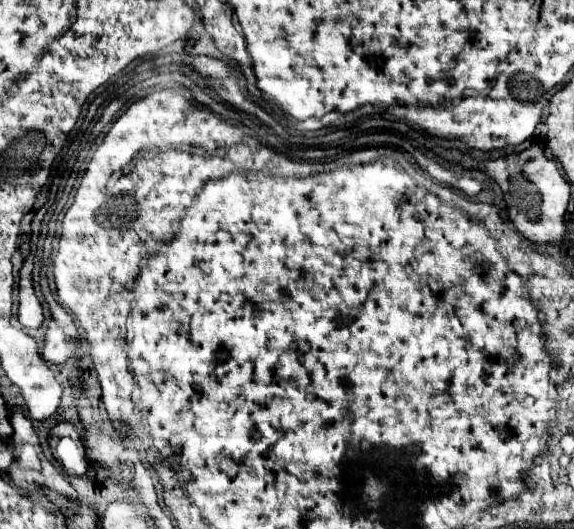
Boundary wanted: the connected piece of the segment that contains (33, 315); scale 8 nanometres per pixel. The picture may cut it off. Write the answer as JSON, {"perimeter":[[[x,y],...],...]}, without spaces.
{"perimeter":[[[27,259],[21,269],[21,281],[19,281],[19,323],[27,329],[39,329],[43,325],[43,305],[37,299],[33,291],[33,279],[31,279],[33,263]]]}

